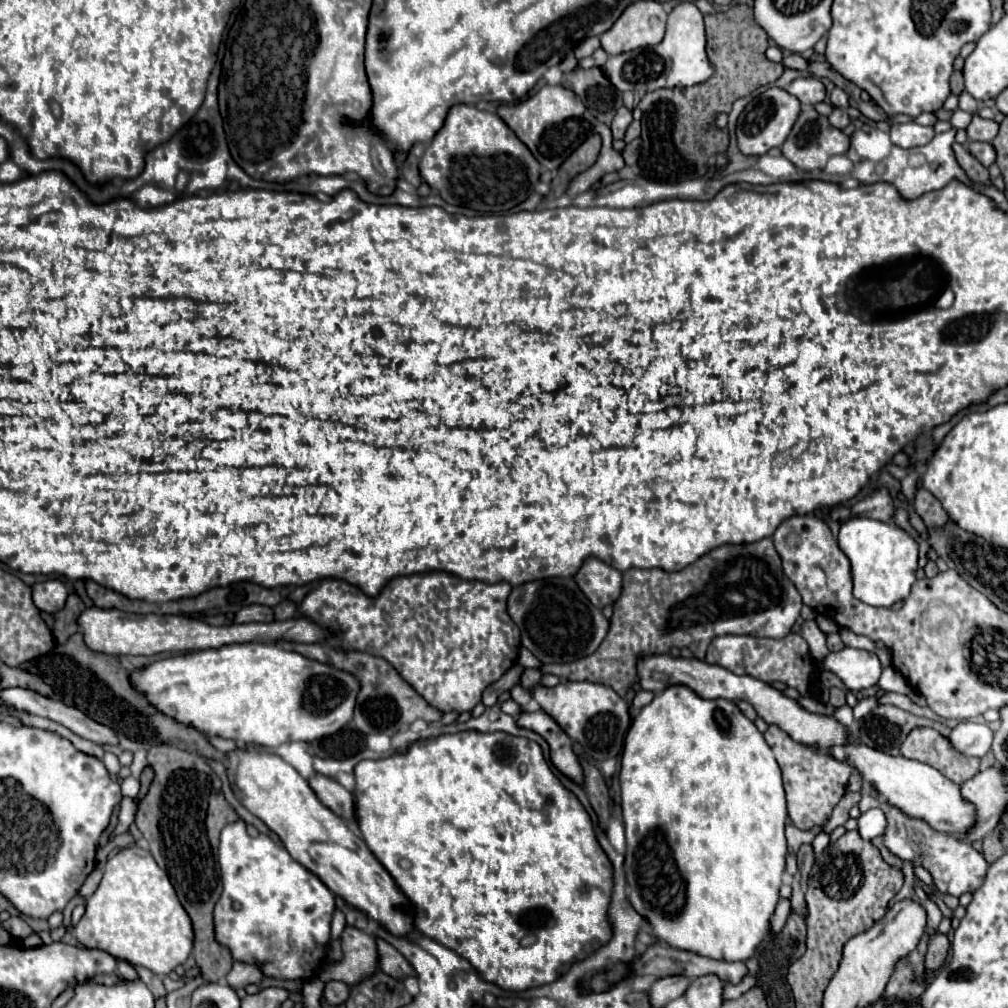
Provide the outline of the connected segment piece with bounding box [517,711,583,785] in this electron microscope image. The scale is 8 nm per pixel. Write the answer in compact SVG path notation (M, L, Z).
M543 711L521 713L517 723L525 729L539 733L549 743L549 759L555 765L555 769L559 769L573 783L583 785L583 769L579 765L577 755L573 753L571 739L547 713L543 713Z

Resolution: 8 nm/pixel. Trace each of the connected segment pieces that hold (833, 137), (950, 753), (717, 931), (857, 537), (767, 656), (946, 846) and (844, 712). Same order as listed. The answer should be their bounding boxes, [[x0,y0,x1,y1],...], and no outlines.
[[781,107,849,171],[899,727,979,785],[618,685,787,961],[837,517,919,607],[705,633,813,697],[883,803,989,897],[832,704,854,729]]

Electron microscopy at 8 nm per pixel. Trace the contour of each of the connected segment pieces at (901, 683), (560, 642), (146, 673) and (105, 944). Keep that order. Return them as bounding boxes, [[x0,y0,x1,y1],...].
[[877,667,911,695],[507,577,609,663],[131,641,361,749],[75,847,193,975]]

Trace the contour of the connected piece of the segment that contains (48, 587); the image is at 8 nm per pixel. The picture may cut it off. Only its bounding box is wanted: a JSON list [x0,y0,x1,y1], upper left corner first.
[33,579,67,613]

